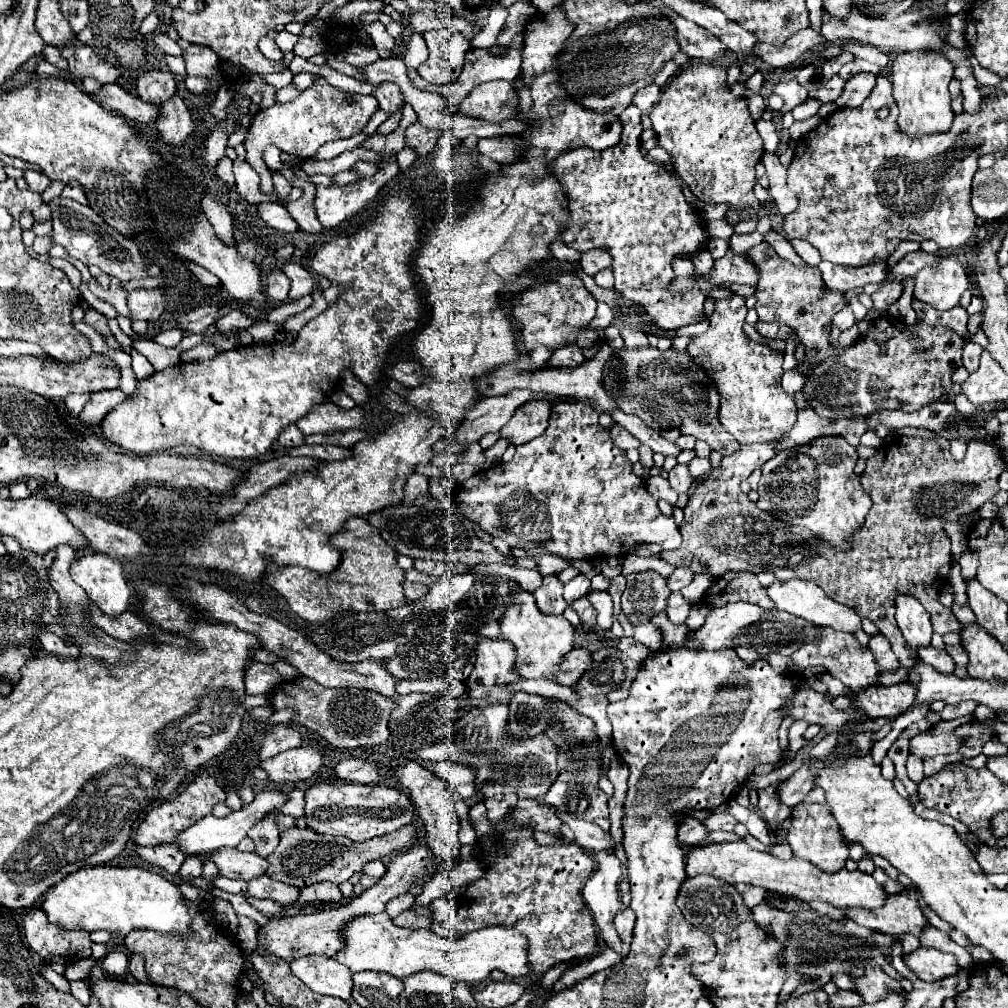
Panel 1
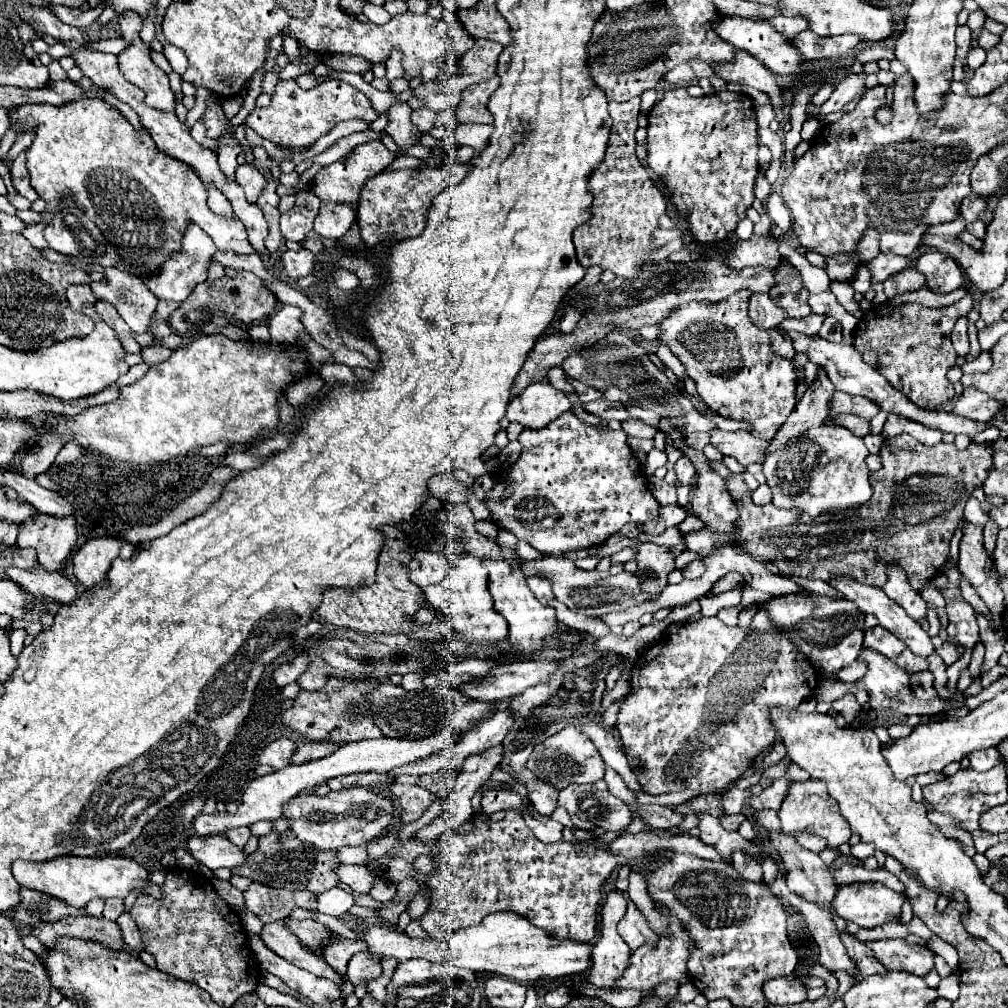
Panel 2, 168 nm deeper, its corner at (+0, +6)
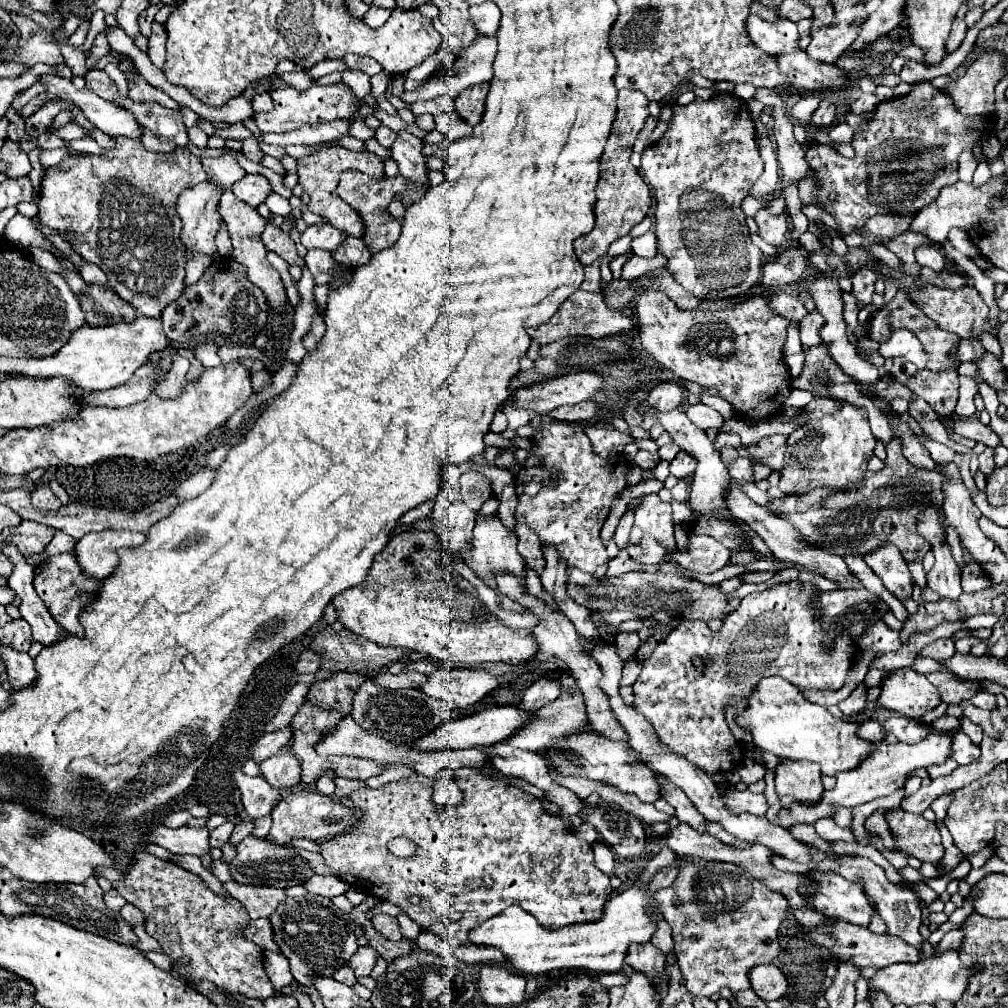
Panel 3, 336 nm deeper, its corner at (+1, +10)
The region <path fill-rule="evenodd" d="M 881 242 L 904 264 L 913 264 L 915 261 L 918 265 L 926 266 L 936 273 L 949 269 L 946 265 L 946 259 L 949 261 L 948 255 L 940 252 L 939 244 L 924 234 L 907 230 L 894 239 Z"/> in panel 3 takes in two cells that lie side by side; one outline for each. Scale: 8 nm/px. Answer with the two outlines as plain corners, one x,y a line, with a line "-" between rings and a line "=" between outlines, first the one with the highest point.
905,231
894,239
887,239
881,241
892,253
897,255
904,264
913,264
914,252
917,247
925,244
933,244
933,240
913,231
=
925,244
917,247
914,252
914,261
920,266
926,266
932,271
944,272
949,269
946,265
946,259
949,261
946,253
940,252
939,244

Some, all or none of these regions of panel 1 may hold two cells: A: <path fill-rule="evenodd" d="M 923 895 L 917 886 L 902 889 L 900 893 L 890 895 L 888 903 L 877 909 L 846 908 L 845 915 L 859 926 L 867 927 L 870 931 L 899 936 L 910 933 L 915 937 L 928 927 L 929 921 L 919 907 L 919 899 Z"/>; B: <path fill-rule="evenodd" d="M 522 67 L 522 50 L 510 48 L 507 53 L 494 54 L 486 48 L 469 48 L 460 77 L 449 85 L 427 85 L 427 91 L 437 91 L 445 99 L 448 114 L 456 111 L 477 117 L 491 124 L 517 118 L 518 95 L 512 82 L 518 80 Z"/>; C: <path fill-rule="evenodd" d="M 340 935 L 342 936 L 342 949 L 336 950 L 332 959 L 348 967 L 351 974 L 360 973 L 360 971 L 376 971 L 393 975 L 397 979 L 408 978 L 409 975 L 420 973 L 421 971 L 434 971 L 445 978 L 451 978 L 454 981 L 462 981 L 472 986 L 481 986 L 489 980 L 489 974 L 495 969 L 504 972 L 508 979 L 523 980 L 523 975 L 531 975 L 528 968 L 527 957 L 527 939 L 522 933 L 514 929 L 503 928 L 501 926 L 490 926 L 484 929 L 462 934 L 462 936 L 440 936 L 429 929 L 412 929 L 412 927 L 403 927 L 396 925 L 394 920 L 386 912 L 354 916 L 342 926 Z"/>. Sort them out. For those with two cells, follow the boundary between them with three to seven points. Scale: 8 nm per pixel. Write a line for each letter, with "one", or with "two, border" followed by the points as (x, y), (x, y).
A: one
B: two, border (511, 83), (504, 79), (493, 79), (481, 83), (458, 105), (457, 110)
C: one

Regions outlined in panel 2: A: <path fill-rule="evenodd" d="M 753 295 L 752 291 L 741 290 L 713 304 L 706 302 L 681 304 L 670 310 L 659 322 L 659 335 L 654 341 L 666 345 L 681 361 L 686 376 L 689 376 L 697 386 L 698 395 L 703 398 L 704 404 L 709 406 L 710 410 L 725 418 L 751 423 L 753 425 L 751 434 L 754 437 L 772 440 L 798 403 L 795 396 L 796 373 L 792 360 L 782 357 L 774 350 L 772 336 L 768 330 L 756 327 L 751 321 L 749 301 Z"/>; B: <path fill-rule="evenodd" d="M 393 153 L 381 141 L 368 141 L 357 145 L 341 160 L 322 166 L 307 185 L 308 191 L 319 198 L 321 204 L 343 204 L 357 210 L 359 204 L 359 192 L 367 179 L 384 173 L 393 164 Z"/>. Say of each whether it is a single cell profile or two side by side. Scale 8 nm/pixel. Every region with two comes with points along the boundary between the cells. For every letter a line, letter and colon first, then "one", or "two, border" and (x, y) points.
A: one
B: one

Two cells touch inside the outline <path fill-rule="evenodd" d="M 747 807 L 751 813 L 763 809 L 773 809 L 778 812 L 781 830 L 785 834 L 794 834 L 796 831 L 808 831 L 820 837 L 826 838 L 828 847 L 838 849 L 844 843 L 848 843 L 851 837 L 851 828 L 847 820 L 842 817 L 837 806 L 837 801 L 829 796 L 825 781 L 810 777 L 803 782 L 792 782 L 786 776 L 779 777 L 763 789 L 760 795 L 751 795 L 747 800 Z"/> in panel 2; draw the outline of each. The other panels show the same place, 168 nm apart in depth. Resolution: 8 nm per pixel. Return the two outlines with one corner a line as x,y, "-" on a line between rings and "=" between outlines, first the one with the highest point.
786,776
779,777
771,782
771,784
763,789
760,795
751,795
747,800
747,807
751,813
759,812
763,809
773,809
779,812
779,808
783,799
785,799
786,790
792,781
=
810,777
803,782
792,782
786,790
785,799
779,808
781,830
785,834
794,834
796,831
808,831
820,837
826,838
828,847
838,849
844,843
848,843
851,837
851,828
847,820
842,817
837,806
837,801
829,796
825,781

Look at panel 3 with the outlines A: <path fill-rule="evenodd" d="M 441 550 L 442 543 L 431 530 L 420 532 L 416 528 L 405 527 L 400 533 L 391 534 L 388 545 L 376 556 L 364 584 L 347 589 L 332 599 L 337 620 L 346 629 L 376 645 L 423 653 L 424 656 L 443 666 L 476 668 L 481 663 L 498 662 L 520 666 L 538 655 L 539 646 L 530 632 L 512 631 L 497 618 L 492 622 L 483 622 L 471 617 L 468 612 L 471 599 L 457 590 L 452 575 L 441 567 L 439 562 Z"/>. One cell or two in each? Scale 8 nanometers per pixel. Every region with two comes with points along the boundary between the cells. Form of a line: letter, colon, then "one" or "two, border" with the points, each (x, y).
A: one

